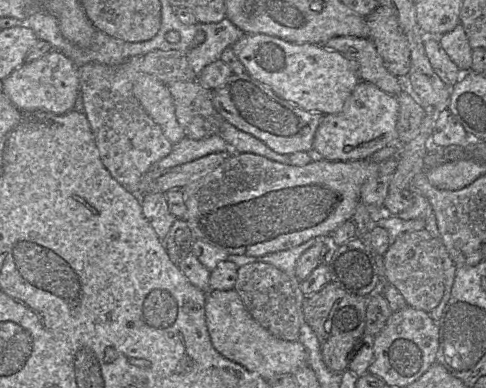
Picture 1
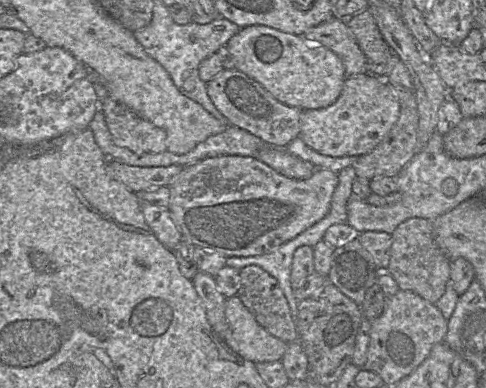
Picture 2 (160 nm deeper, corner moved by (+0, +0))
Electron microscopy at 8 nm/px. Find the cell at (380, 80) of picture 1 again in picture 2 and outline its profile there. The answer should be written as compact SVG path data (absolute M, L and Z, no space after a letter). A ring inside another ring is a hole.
M334 16L311 28L302 37L306 42L322 45L333 51L342 60L347 77L368 73L367 59L346 19Z

